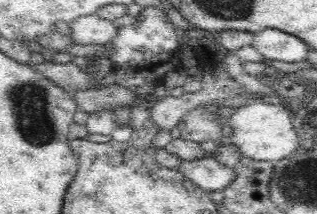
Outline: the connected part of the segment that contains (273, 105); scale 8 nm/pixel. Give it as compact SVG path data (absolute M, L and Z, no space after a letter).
M250 100L240 105L227 122L232 127L232 146L239 149L242 156L252 160L277 161L290 157L301 148L300 137L295 132L291 114L285 110L284 103Z

